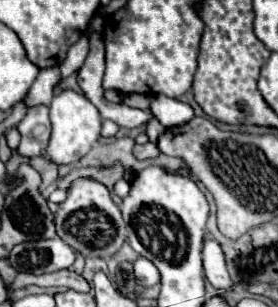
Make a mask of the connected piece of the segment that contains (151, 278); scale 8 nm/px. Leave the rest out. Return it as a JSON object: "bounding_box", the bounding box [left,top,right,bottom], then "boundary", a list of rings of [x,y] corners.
{"bounding_box":[133,258,159,286],"boundary":[[[139,258],[135,260],[133,264],[133,274],[135,274],[135,280],[139,286],[153,286],[159,282],[159,270],[155,268],[155,264],[151,264],[151,260],[147,258]]]}

